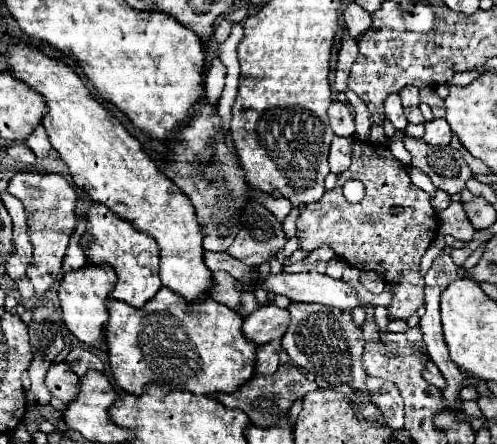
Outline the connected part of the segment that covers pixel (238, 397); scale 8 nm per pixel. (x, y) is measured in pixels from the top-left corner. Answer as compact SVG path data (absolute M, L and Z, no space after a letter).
M286 363L286 365L280 365L274 375L256 375L250 383L246 383L246 387L242 387L242 391L236 391L234 395L216 395L216 397L222 399L222 405L226 405L226 407L242 409L254 425L272 427L282 417L288 415L288 411L290 411L290 407L294 405L296 399L302 399L308 391L314 391L316 387L318 385L314 381L308 381L300 373L298 367Z

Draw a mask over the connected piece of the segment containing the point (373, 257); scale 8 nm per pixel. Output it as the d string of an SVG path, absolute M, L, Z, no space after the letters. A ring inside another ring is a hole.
M352 137L352 165L338 175L336 187L326 191L320 201L308 203L296 221L300 249L314 251L328 245L350 267L378 273L392 293L390 317L408 319L424 305L420 259L438 235L438 219L430 201L430 195L410 181L408 167L392 155L388 145ZM348 179L360 179L366 185L366 197L358 205L348 203L342 195L342 185Z

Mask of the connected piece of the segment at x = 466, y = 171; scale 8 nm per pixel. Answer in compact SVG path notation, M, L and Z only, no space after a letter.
M408 135L404 137L404 145L412 155L410 165L424 171L432 183L448 195L460 193L466 187L466 181L472 177L472 171L462 155L450 145L430 145L424 139L414 139Z

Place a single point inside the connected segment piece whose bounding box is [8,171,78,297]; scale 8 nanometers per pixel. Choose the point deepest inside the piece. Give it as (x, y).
(49, 200)

